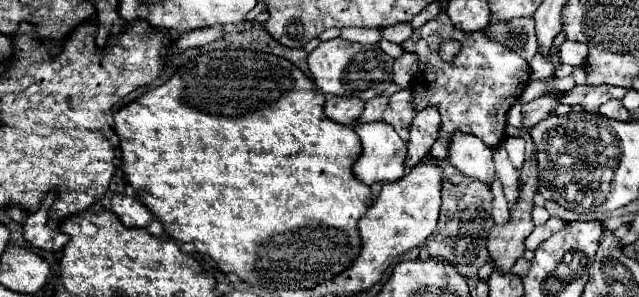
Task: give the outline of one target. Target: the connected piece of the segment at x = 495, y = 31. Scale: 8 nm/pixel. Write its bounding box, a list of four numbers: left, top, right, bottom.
[483,16,537,60]

